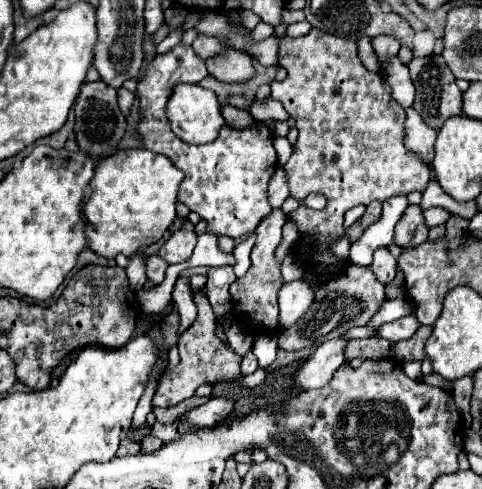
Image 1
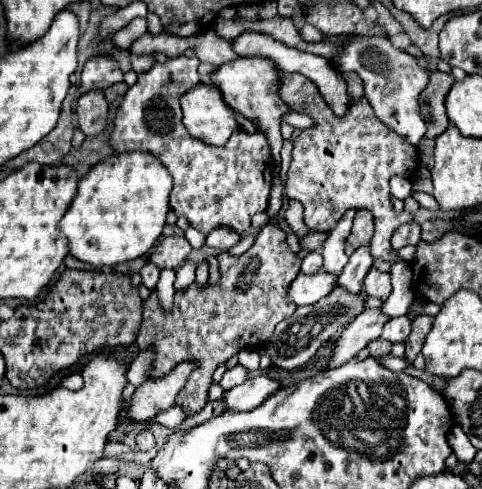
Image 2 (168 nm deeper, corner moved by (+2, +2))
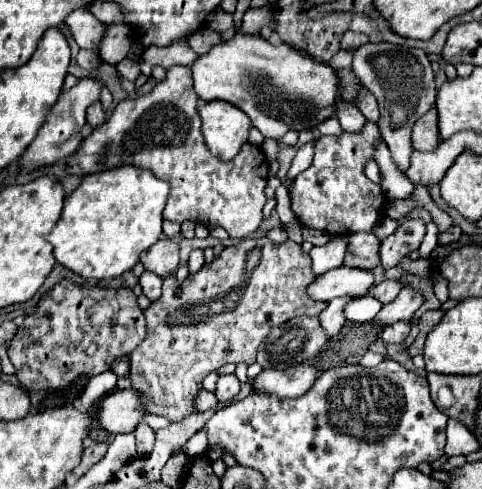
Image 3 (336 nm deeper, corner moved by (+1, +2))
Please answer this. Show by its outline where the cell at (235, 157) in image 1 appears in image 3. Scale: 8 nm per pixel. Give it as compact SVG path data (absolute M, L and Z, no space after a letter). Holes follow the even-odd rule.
M171 66L167 78L149 94L135 100L127 98L115 106L111 118L97 126L91 136L81 142L79 150L69 156L67 174L87 176L119 166L149 170L171 184L163 210L165 220L179 224L191 220L209 228L223 226L231 238L245 238L263 222L269 172L267 158L261 148L253 144L245 144L229 162L215 158L203 140L197 102L199 98L193 90L189 66Z

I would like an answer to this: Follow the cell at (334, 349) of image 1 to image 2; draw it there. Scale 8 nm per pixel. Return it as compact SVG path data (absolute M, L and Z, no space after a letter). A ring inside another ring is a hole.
M368 308L364 310L354 322L350 322L344 332L336 338L336 346L332 352L332 358L328 362L330 368L338 368L352 360L370 340L380 338L382 326L388 322L386 316L382 316L380 308Z

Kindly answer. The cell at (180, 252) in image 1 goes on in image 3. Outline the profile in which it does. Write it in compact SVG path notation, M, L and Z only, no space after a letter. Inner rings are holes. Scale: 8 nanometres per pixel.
M161 238L159 242L155 242L149 250L141 254L139 262L143 264L147 272L167 278L179 266L179 246L171 238Z

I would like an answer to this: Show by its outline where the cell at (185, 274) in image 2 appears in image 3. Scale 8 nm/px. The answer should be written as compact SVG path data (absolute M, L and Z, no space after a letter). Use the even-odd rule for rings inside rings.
M203 248L193 250L193 252L191 252L191 256L189 256L189 272L191 272L191 274L195 274L197 270L201 270L201 268L203 268L203 264L205 264L205 260L203 260Z

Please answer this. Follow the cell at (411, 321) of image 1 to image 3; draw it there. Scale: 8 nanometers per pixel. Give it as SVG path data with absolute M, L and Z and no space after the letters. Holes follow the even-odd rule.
M393 322L383 328L381 340L385 344L401 344L409 334L409 324L407 322Z

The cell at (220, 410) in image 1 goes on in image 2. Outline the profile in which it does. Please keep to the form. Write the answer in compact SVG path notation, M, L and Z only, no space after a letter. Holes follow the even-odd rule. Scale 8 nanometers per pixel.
M266 374L248 378L244 384L224 392L224 396L222 396L224 410L230 410L230 412L252 410L252 408L260 406L260 402L264 402L278 388L280 388L280 384L276 380L270 380Z

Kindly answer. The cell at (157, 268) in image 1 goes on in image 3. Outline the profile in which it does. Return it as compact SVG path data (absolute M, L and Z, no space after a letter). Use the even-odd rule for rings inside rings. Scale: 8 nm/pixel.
M143 272L143 276L139 278L139 284L143 288L143 294L147 298L159 298L161 296L161 278L157 274L151 274L151 272Z

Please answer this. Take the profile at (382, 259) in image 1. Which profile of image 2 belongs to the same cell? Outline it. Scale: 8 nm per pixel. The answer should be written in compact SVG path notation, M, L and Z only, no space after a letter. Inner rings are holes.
M370 268L366 278L364 278L364 290L368 296L378 296L378 298L388 298L392 286L390 286L390 274L380 272L376 268Z

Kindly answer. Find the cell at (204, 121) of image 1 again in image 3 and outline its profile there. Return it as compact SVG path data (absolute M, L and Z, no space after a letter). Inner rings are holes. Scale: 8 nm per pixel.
M205 102L199 106L199 114L203 120L203 136L205 142L211 150L213 156L221 158L221 160L231 160L239 154L241 146L247 144L249 140L249 130L251 130L251 120L243 110L237 110L233 104L229 102Z

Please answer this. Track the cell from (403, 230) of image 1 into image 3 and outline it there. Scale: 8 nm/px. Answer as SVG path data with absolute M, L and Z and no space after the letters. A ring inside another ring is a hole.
M403 220L397 226L397 230L381 242L381 248L379 248L381 266L385 270L397 266L403 258L407 258L413 250L421 246L425 232L427 230L423 220Z

